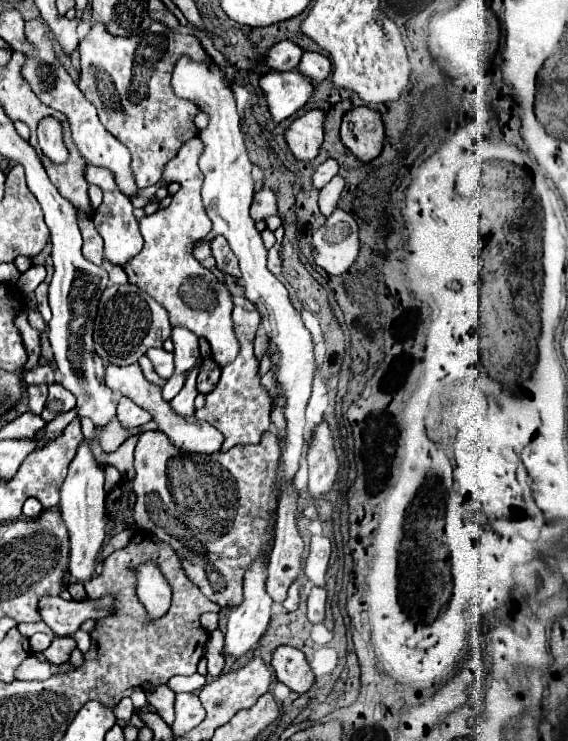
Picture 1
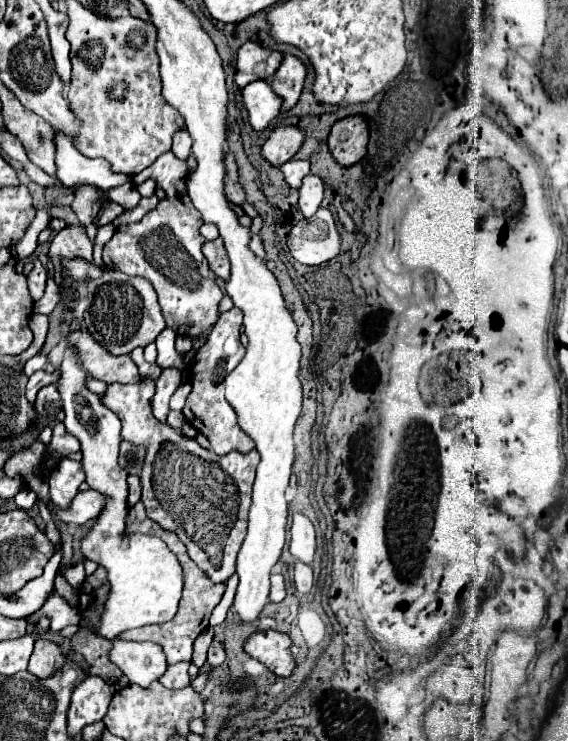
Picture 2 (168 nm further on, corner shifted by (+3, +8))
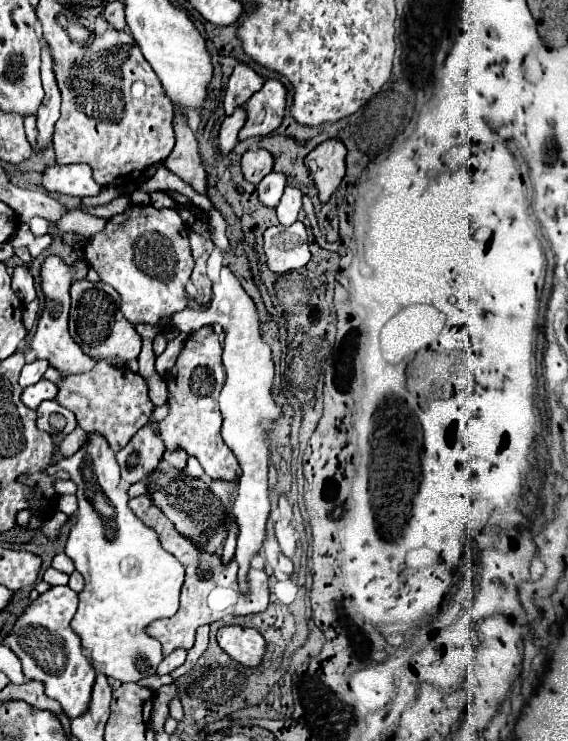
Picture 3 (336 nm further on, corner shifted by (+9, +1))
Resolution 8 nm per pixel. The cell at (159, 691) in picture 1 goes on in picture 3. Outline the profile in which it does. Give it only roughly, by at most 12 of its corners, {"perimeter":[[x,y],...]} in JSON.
{"perimeter":[[102,435],[46,473],[78,485],[66,555],[82,647],[122,683],[156,673],[146,627],[182,563],[128,507]]}

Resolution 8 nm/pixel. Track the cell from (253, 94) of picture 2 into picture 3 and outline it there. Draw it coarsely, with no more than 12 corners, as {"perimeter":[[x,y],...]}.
{"perimeter":[[238,107],[220,125],[218,151],[230,153],[238,143],[238,131],[246,111]]}

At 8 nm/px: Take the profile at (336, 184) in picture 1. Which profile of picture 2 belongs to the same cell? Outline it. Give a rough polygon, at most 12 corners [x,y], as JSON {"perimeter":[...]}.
{"perimeter":[[316,174],[300,186],[300,212],[314,216],[324,200],[324,180]]}

